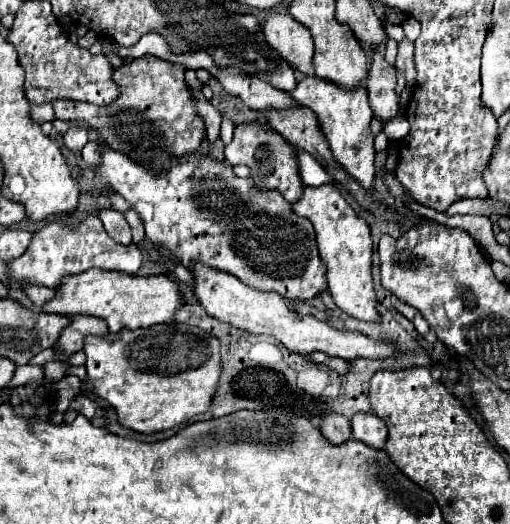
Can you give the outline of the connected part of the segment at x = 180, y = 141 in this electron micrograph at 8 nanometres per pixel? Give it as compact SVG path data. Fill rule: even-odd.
M141 56L129 62L129 66L119 66L113 74L113 80L121 86L121 98L113 102L113 106L93 106L87 102L73 102L73 100L53 100L55 118L59 120L83 120L87 126L99 130L101 142L109 142L109 146L117 152L129 154L129 158L137 158L137 162L149 162L149 166L161 166L165 162L165 156L185 156L199 148L203 136L205 136L205 124L195 114L191 94L185 84L185 68L179 64L165 62L155 56Z

